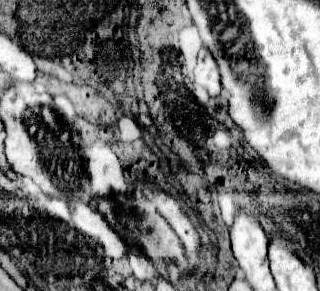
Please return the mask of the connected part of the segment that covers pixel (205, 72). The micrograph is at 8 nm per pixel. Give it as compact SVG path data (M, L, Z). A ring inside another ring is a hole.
M205 46L199 50L197 66L194 69L194 79L191 93L203 108L206 108L211 96L221 94L221 82L219 82L219 70L213 54L205 50Z

